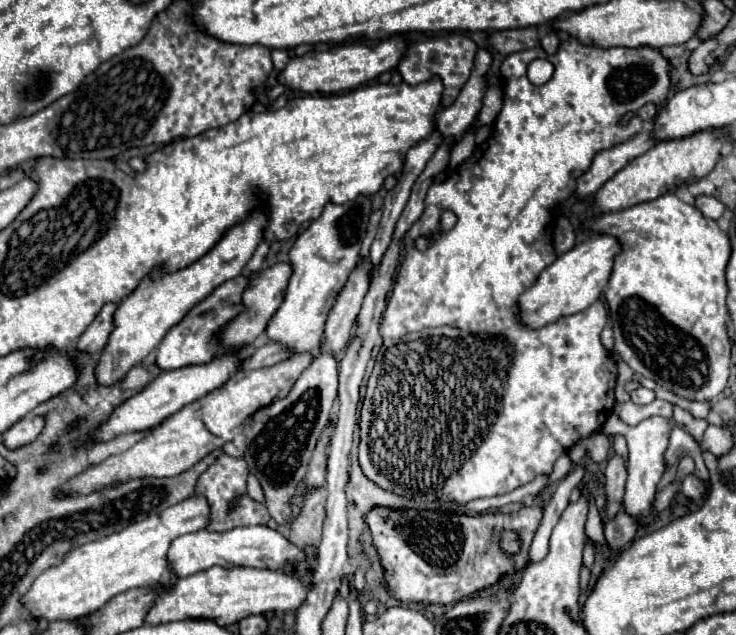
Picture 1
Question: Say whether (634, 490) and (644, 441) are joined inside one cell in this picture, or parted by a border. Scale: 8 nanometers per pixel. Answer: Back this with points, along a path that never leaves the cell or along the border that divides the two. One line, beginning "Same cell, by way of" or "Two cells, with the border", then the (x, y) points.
Same cell, by way of (642, 466)

